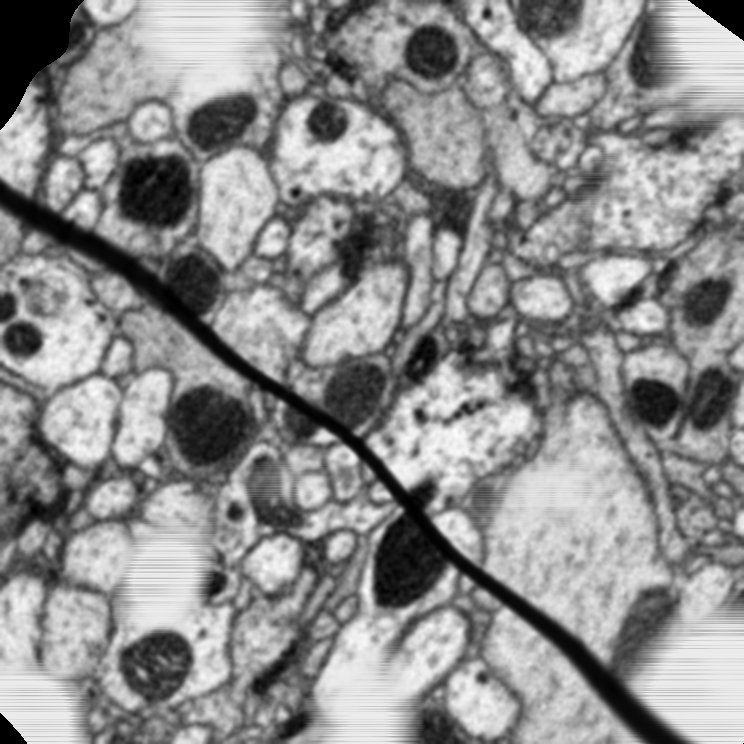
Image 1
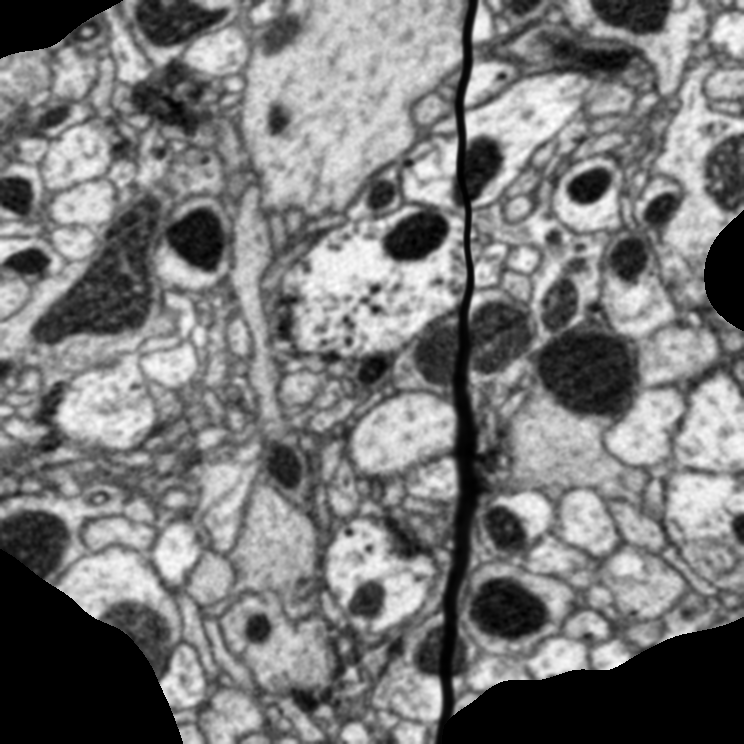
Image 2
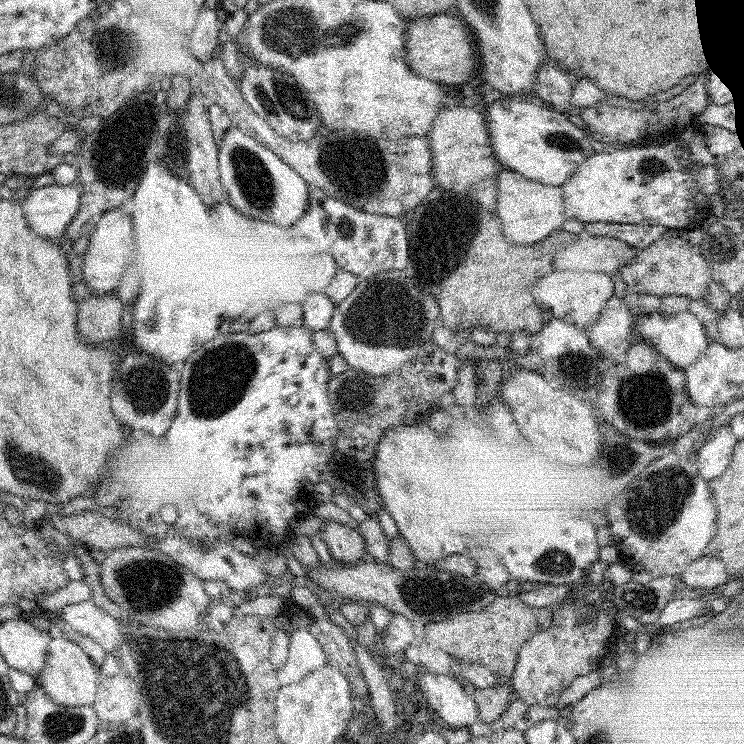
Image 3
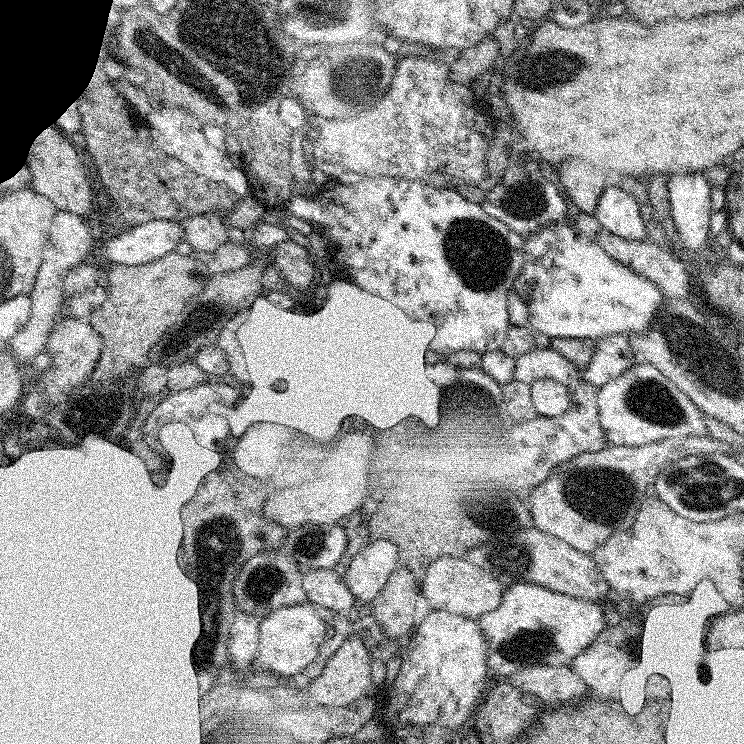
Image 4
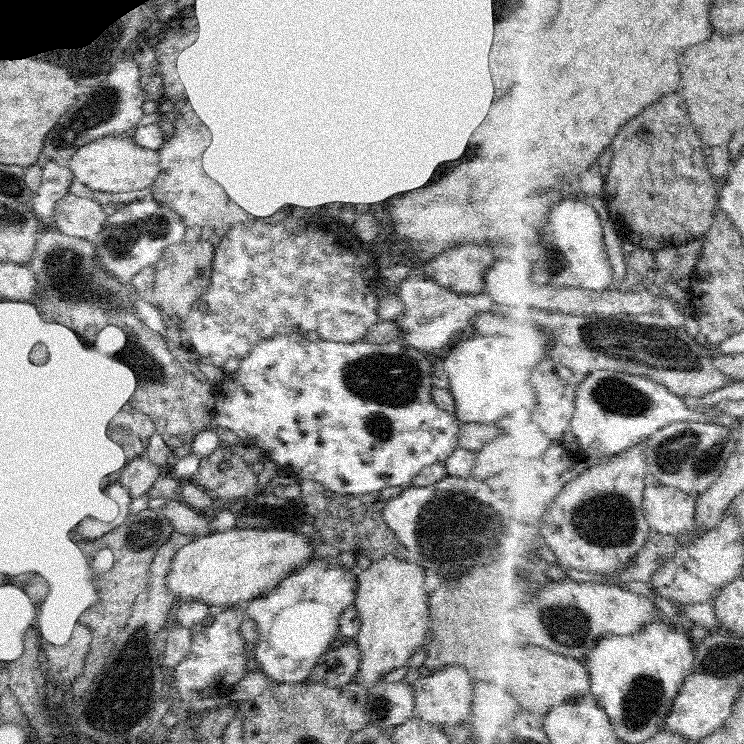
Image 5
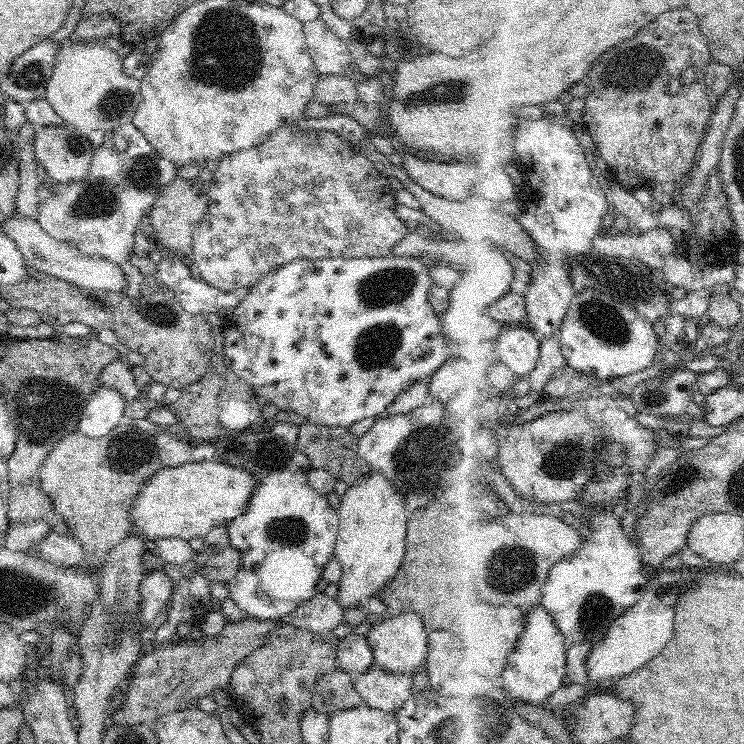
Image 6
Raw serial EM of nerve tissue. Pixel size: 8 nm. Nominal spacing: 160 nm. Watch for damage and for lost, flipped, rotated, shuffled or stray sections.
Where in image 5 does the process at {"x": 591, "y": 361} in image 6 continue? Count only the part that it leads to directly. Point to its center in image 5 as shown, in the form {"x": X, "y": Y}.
{"x": 614, "y": 409}

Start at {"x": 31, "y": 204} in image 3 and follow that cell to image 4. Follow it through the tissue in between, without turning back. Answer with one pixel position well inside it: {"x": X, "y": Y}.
{"x": 691, "y": 210}

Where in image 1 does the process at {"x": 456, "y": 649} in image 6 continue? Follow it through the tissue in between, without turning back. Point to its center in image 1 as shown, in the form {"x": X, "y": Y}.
{"x": 116, "y": 291}

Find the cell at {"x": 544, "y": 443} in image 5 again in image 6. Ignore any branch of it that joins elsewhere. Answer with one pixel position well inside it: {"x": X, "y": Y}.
{"x": 520, "y": 350}

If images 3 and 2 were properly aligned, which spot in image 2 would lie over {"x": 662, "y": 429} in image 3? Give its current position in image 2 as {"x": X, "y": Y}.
{"x": 487, "y": 627}

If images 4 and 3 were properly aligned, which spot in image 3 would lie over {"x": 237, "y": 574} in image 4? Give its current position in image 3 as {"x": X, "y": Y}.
{"x": 644, "y": 427}

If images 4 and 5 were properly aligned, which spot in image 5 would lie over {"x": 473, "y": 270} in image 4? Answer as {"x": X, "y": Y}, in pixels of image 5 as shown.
{"x": 399, "y": 396}

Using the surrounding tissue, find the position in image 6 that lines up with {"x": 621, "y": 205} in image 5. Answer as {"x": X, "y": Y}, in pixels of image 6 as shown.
{"x": 613, "y": 131}

